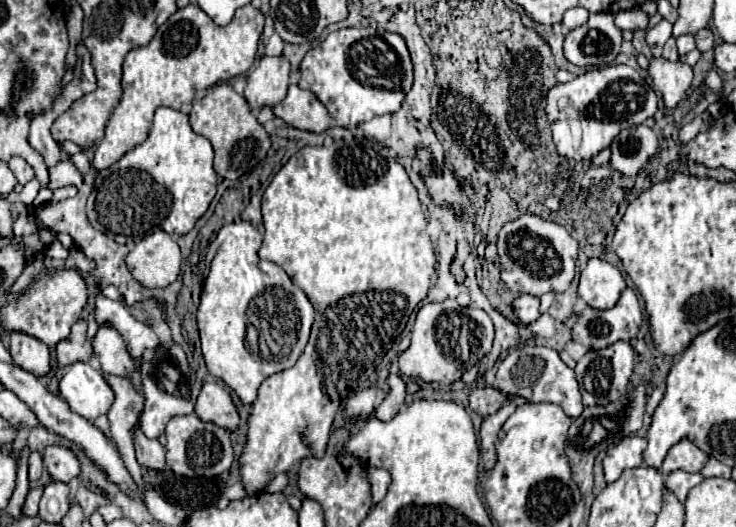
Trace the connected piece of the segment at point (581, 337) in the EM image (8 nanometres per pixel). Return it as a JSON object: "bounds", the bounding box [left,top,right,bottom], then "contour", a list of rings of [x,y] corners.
{"bounds":[572,289,642,351],"contour":[[[626,289],[612,309],[600,311],[600,309],[586,307],[580,315],[576,315],[576,319],[572,323],[572,341],[584,345],[590,351],[598,351],[616,341],[630,341],[638,333],[640,323],[642,323],[642,311],[640,311],[636,293],[632,289]]]}

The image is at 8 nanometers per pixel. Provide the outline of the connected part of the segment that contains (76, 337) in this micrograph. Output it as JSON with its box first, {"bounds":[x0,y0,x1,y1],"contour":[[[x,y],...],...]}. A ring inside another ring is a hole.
{"bounds":[56,321,92,367],"contour":[[[86,321],[74,323],[70,337],[56,345],[56,359],[60,367],[76,361],[88,361],[92,357],[92,343],[86,339]]]}

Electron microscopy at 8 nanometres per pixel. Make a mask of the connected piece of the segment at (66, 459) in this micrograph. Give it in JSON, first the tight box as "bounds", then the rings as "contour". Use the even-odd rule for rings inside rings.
{"bounds":[44,447,80,481],"contour":[[[46,447],[44,451],[44,465],[52,481],[72,481],[80,475],[80,465],[74,453],[66,447]]]}

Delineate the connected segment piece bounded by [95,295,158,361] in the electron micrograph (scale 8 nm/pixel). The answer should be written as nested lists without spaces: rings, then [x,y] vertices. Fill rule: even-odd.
[[[98,295],[95,307],[96,323],[99,326],[108,323],[114,327],[121,334],[135,361],[140,361],[142,349],[158,345],[156,333],[146,323],[134,319],[122,301],[112,301]]]

